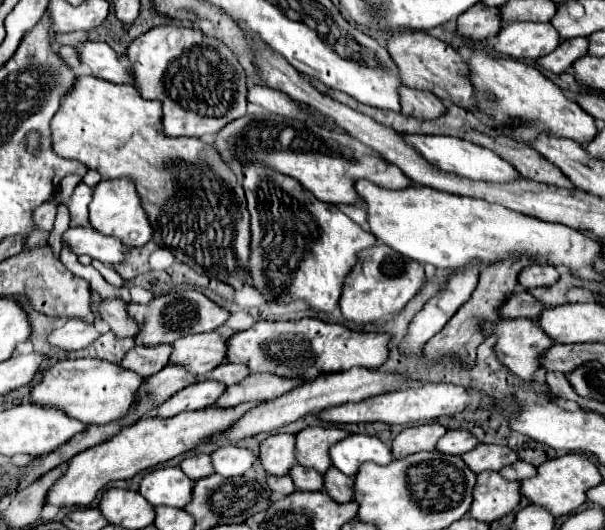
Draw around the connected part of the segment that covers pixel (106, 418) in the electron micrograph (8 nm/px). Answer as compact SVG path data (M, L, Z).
M65 359L47 369L45 377L33 385L31 401L39 405L53 405L69 413L69 417L81 419L85 423L105 425L119 421L129 413L137 401L137 393L145 383L145 377L123 369L121 365L103 359Z

